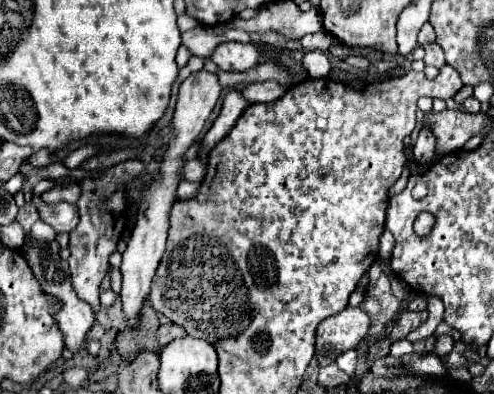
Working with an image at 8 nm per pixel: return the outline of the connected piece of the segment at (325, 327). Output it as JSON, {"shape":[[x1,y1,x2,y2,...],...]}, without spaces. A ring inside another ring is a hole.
{"shape":[[347,307,323,319,315,335,315,357,319,365,333,363,341,353,355,349,369,333,371,319,361,307]]}

